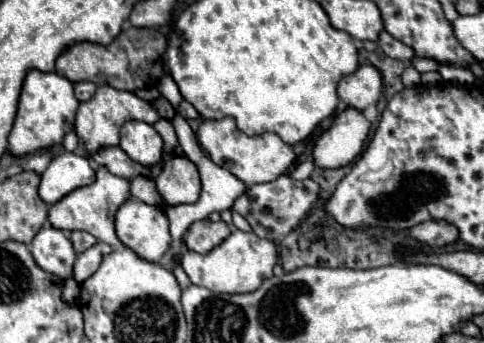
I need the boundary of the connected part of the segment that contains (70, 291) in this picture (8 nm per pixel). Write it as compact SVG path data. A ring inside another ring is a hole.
M74 277L66 279L66 281L64 281L64 293L62 293L64 301L76 303L76 301L78 301L78 295L80 295L80 285L76 283L76 279L74 279Z

